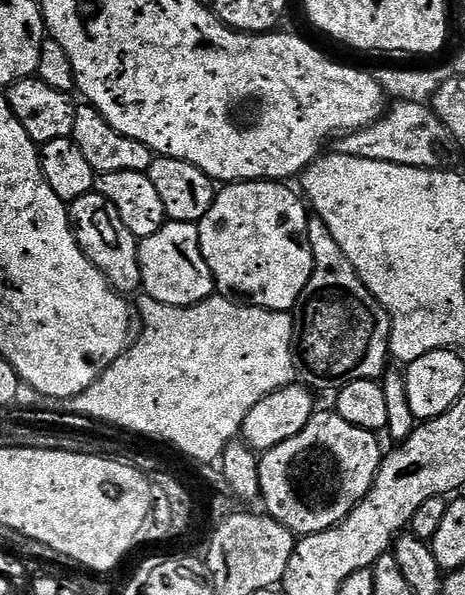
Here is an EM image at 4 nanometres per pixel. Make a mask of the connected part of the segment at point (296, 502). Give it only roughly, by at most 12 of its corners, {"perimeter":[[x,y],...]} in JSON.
{"perimeter":[[319,410],[258,465],[274,518],[298,537],[342,523],[384,447]]}

